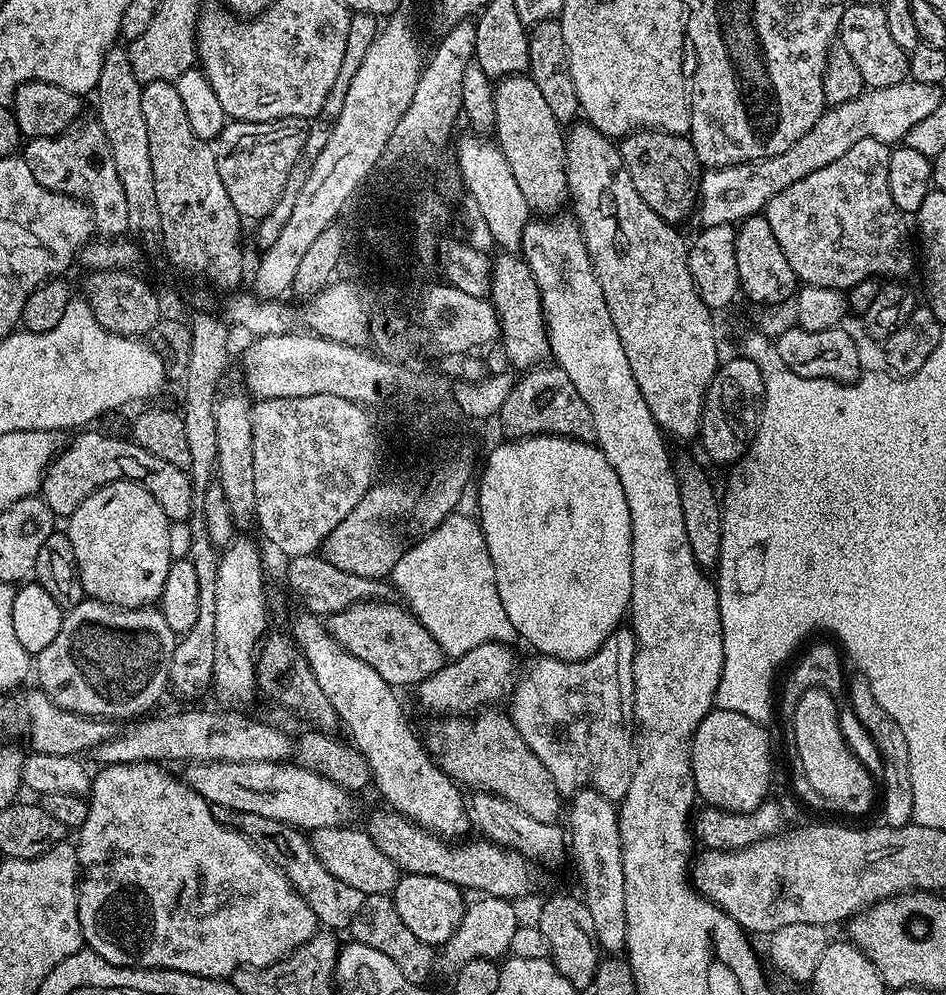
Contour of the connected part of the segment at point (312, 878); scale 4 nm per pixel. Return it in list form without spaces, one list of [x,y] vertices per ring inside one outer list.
[[[217,804],[212,805],[212,813],[214,818],[218,818],[218,822],[243,834],[270,861],[273,868],[285,876],[293,890],[308,903],[310,910],[314,910],[317,921],[325,929],[351,929],[354,914],[358,914],[365,895],[354,890],[354,886],[346,886],[346,882],[334,878],[334,874],[330,874],[330,870],[322,866],[314,854],[311,839],[301,829],[278,822],[274,818],[262,818],[262,814],[246,814]]]

